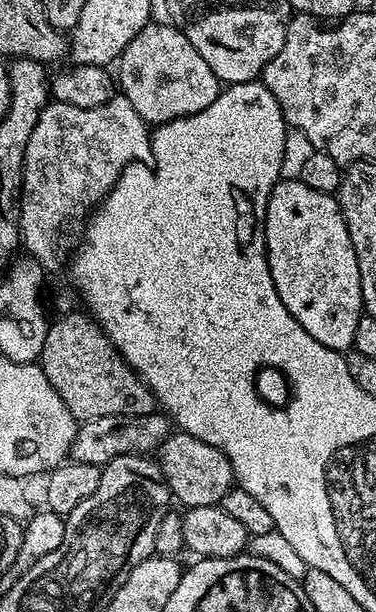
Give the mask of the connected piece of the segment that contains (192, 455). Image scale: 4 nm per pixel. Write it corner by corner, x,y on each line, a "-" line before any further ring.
183,432
169,433
168,441
158,451
160,470
168,483
168,493
184,508
220,506
226,492
233,489
232,465
221,450

